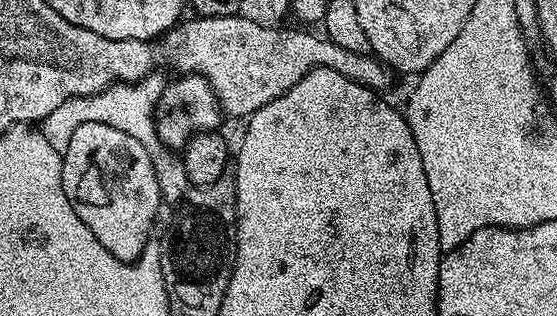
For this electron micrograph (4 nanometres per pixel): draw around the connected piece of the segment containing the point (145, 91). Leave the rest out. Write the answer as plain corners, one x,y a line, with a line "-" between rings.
159,72
147,74
135,84
113,84
98,94
90,97
74,97
64,101
50,114
42,120
41,130
46,136
46,140
53,145
54,150
63,155
66,147
70,144
70,139
74,136
75,129
86,123
110,124
111,128
125,129
130,127
139,144
146,148
153,168
156,169
157,180
161,184
166,184
166,198
172,204
183,202
184,195
190,189
190,183
186,176
186,168
183,161
167,146
162,144
162,140
156,131
156,105
160,99
166,85
166,78

